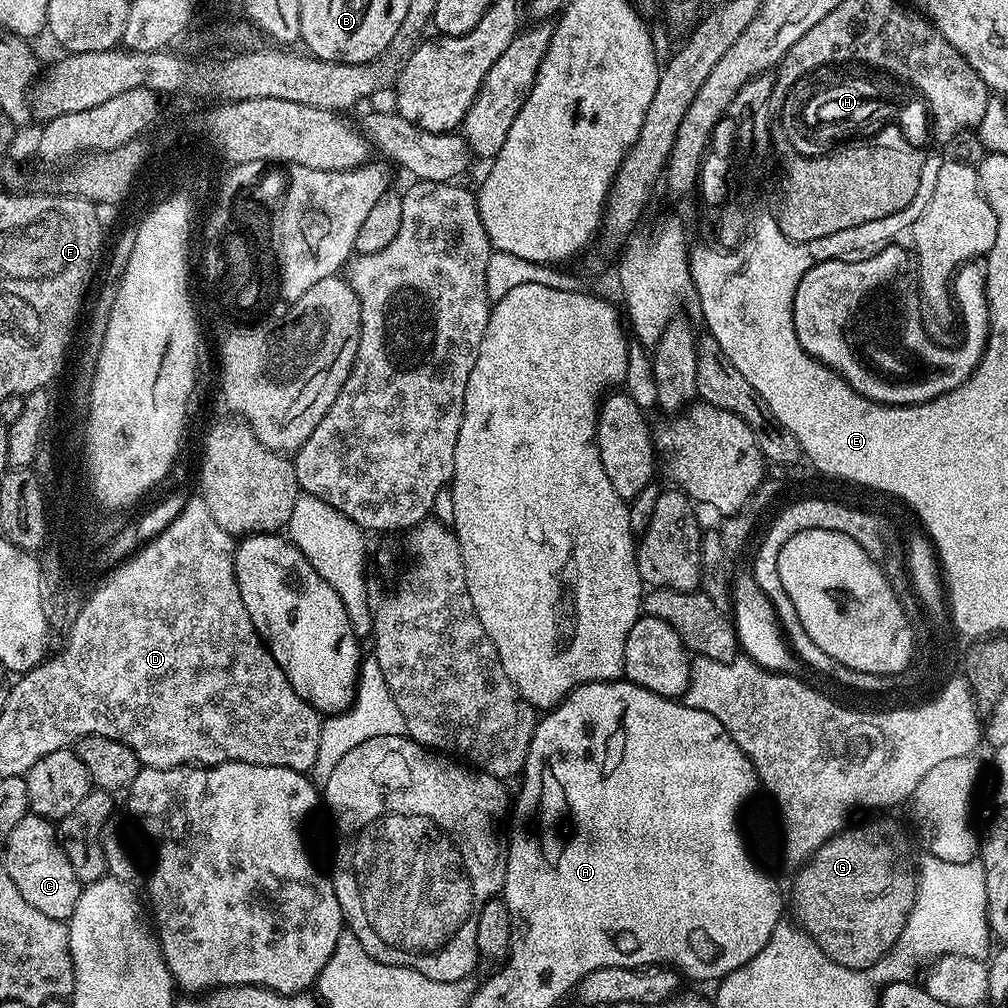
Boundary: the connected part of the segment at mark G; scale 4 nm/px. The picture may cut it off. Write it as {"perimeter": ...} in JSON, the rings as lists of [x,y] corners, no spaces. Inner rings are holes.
{"perimeter":[[[868,820],[865,824],[855,824],[830,838],[797,871],[800,873],[792,884],[790,912],[792,908],[796,915],[795,923],[807,936],[814,938],[826,958],[838,962],[838,966],[863,970],[872,968],[898,942],[916,901],[918,860],[912,857],[912,844],[902,825],[892,820],[880,820],[877,824]]]}

